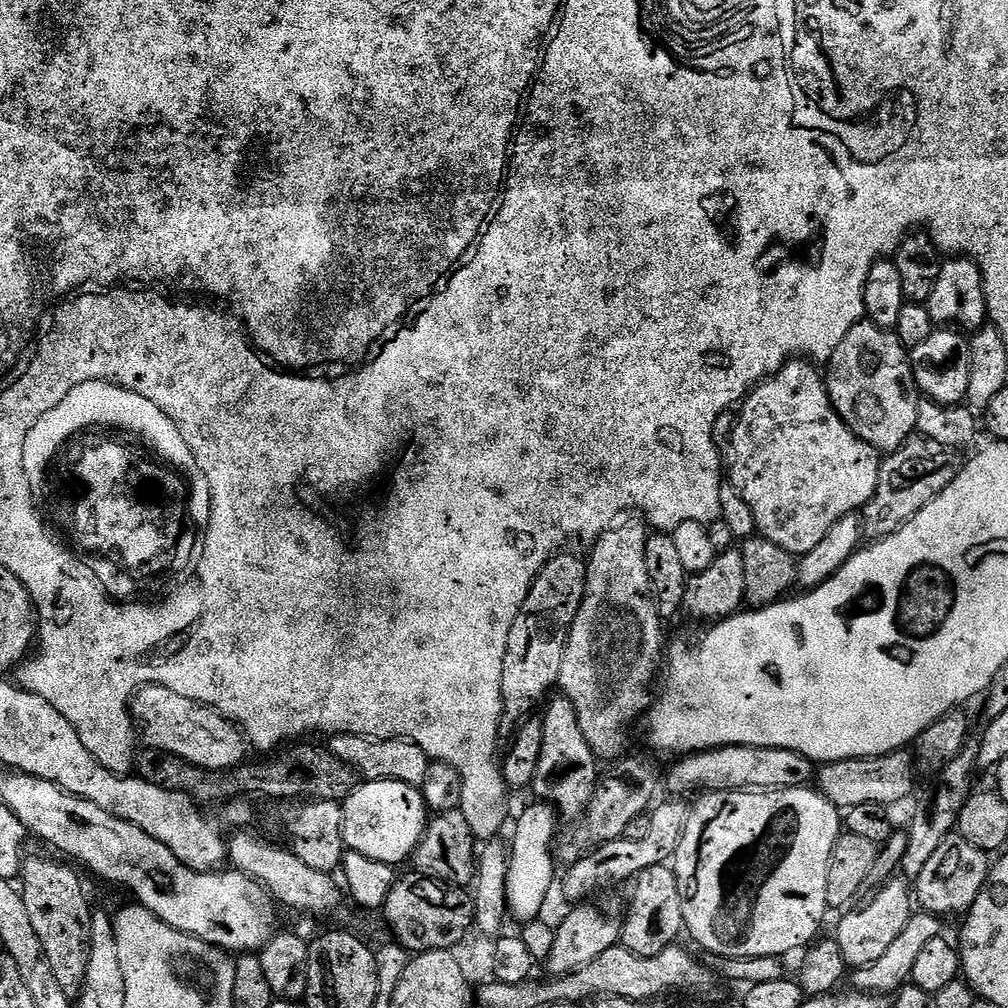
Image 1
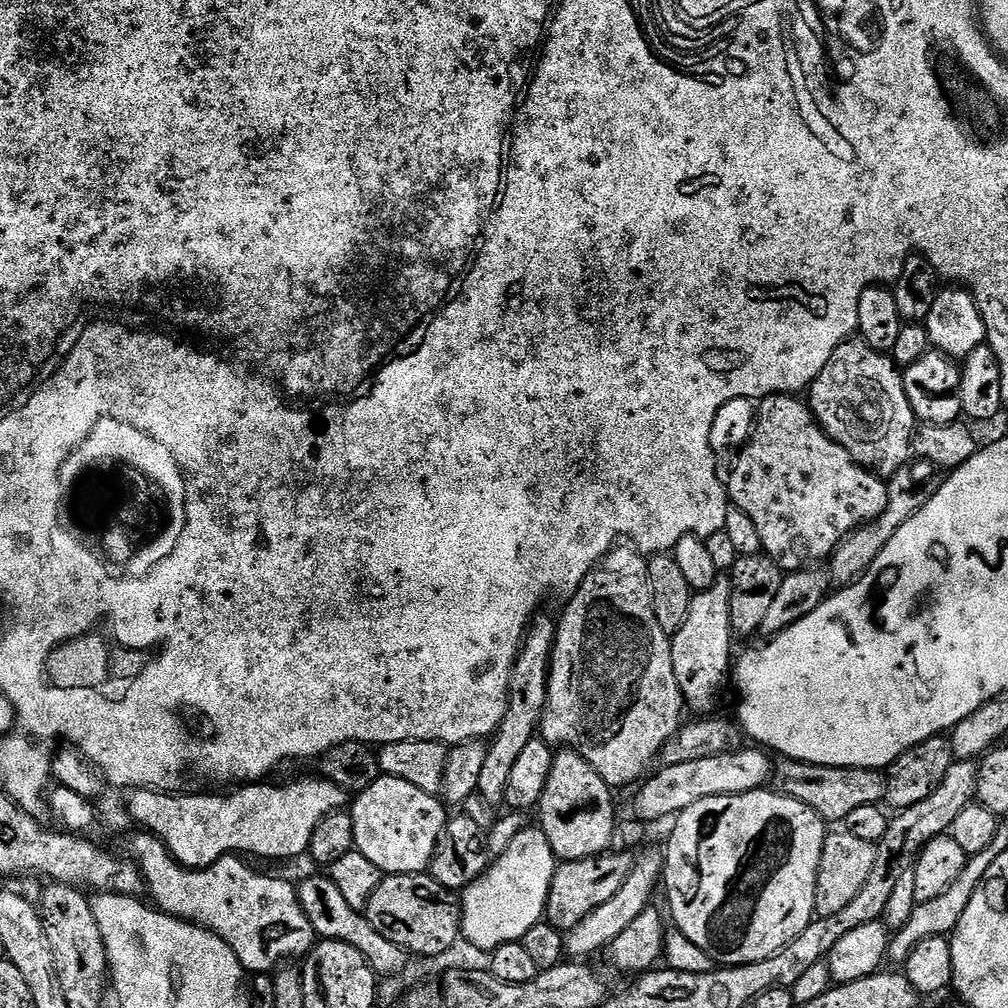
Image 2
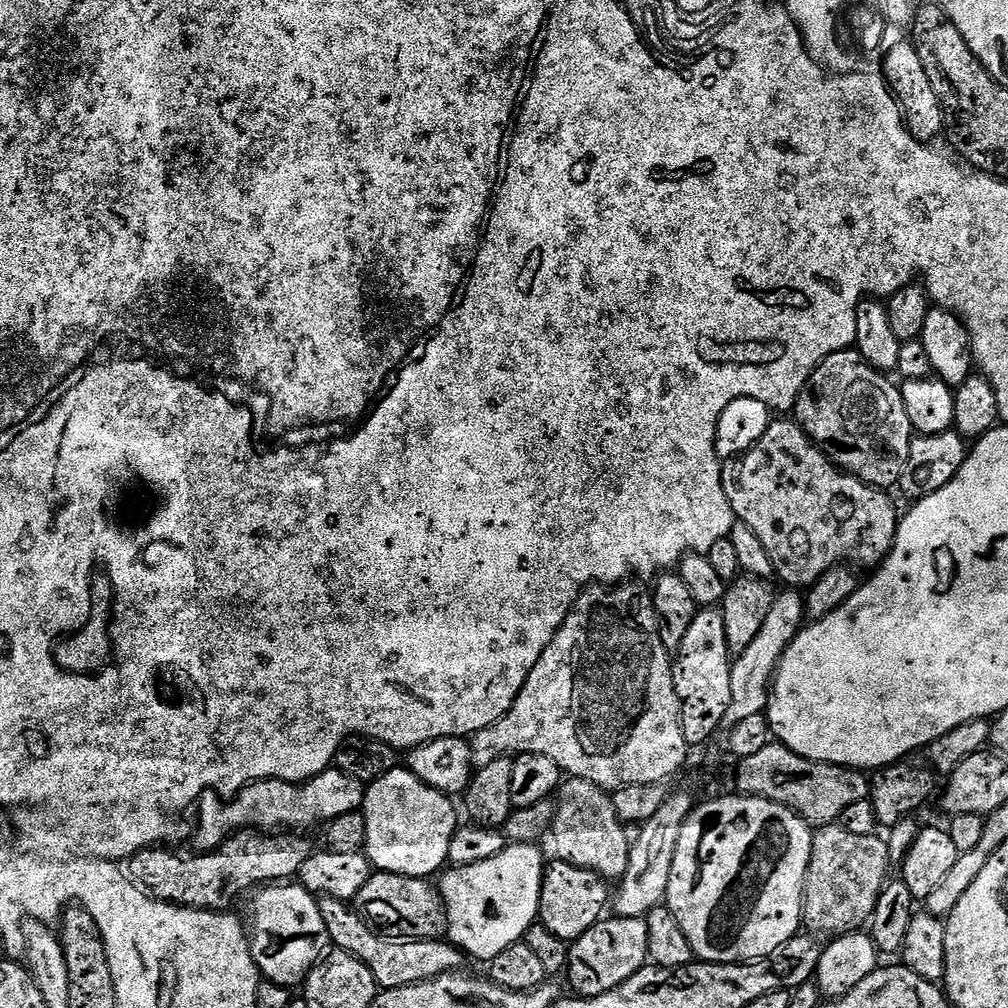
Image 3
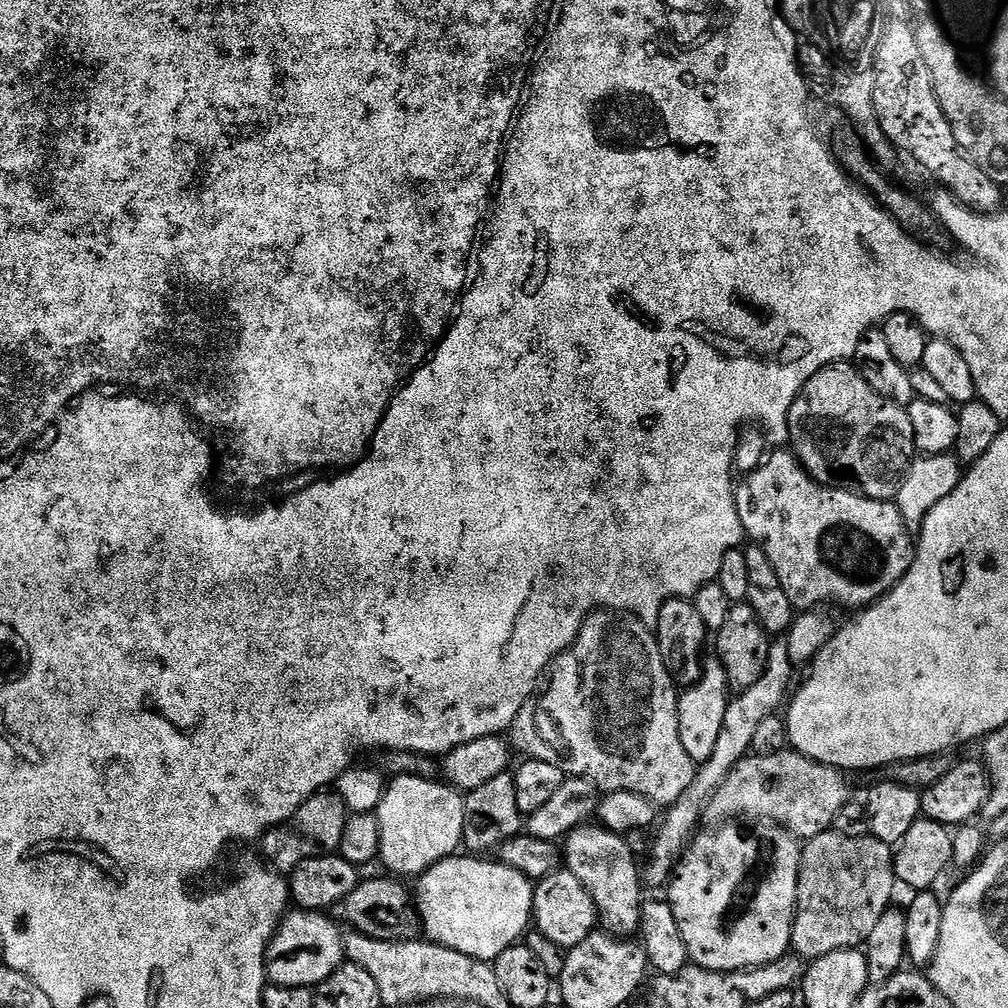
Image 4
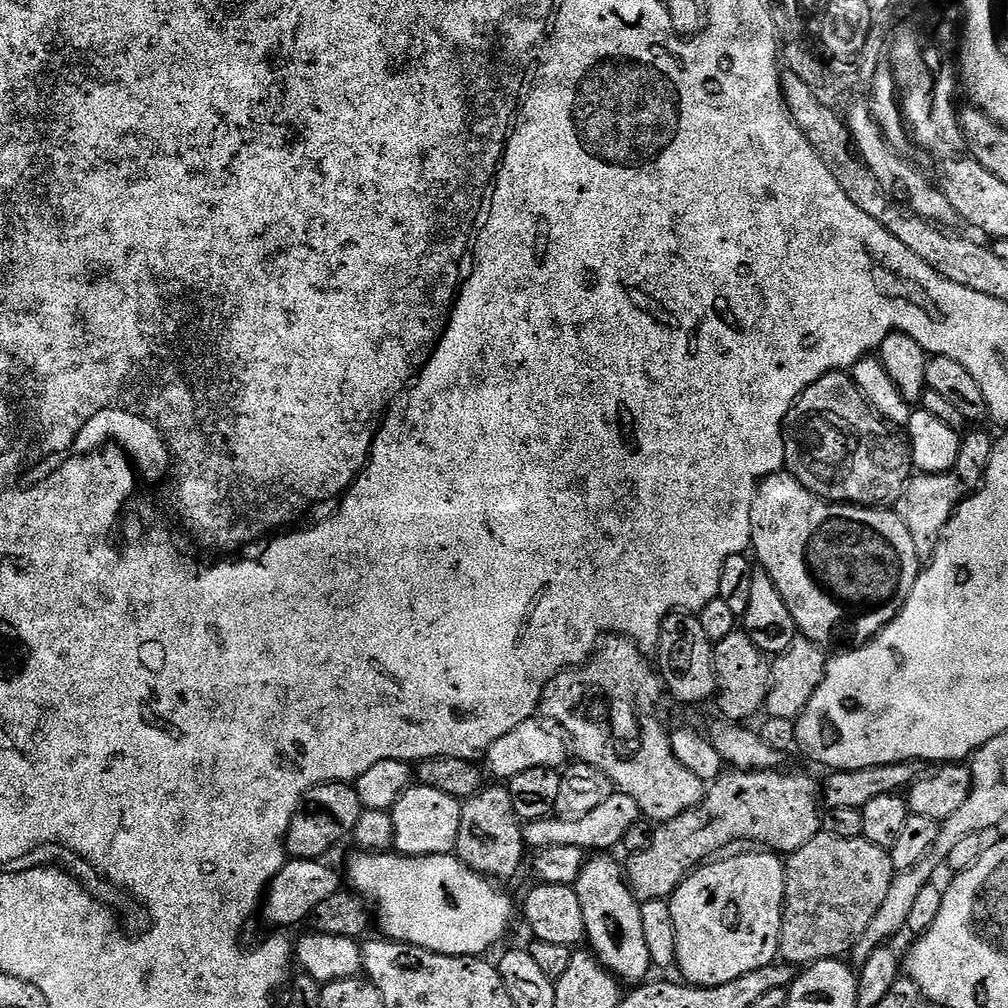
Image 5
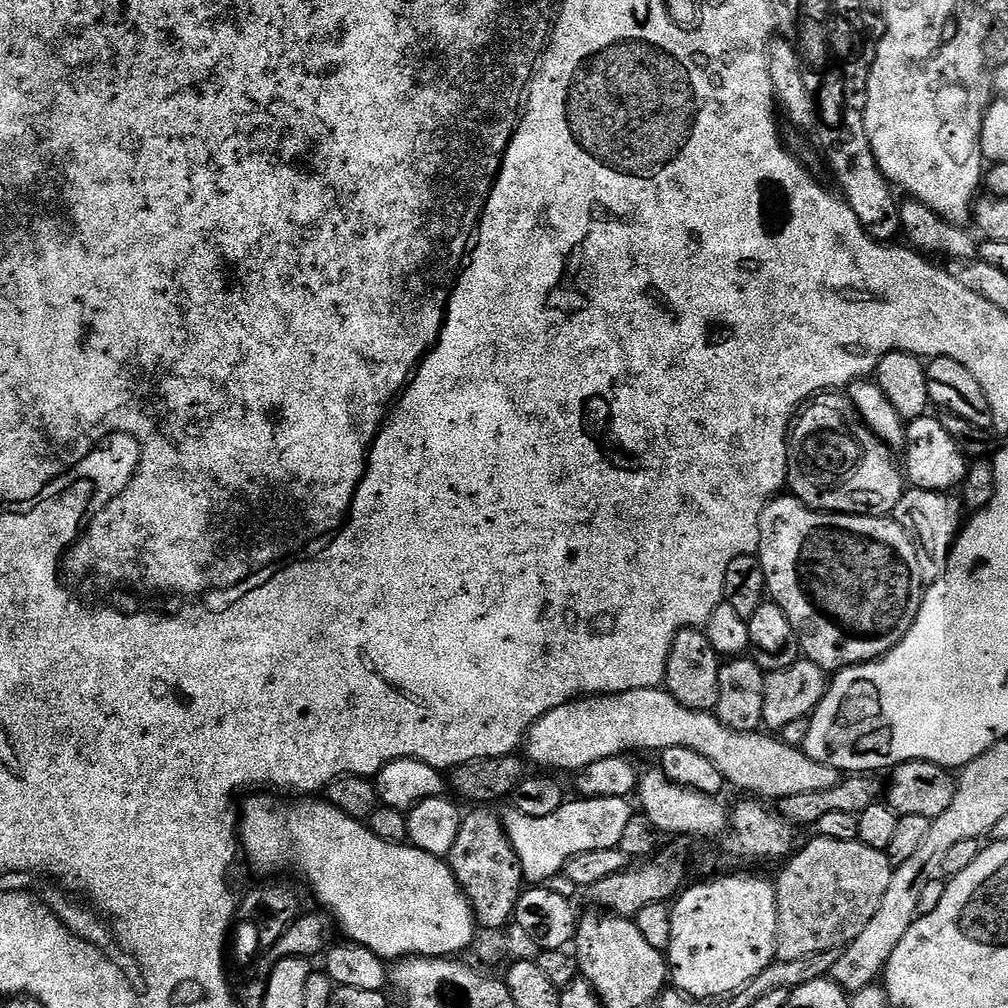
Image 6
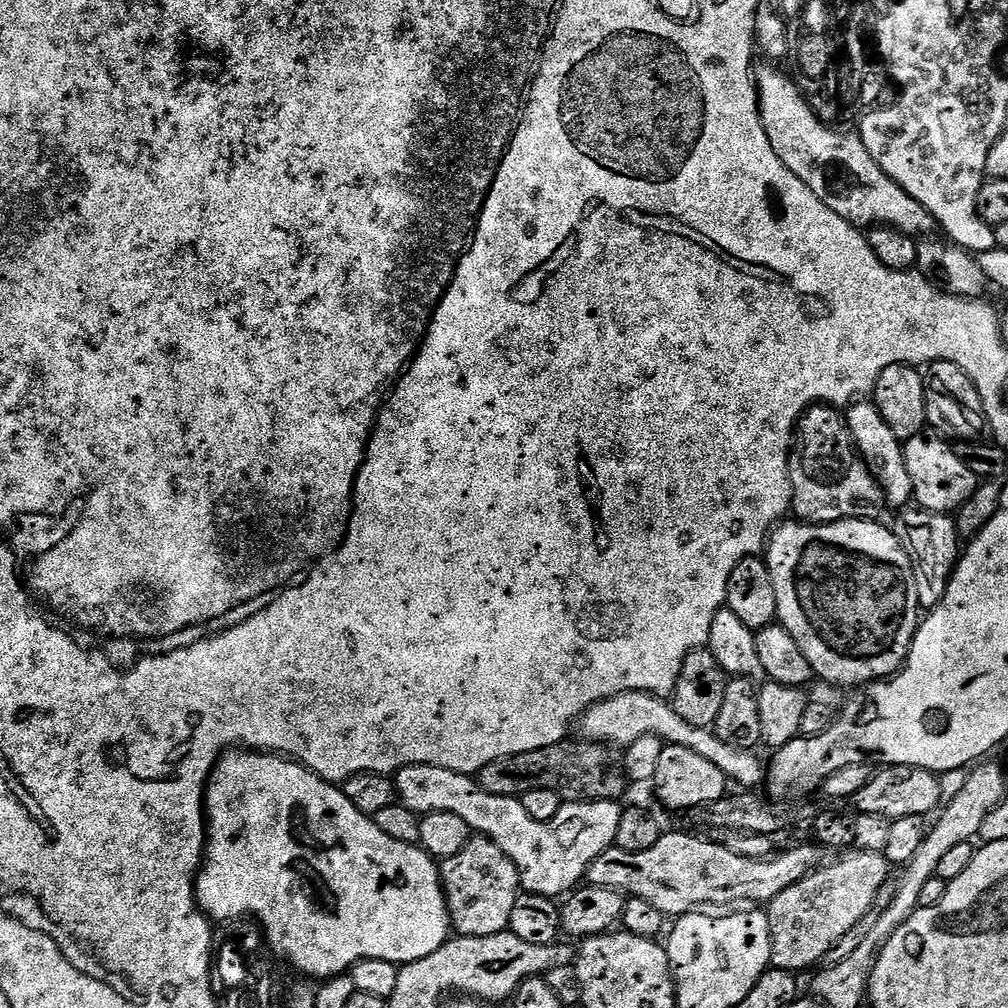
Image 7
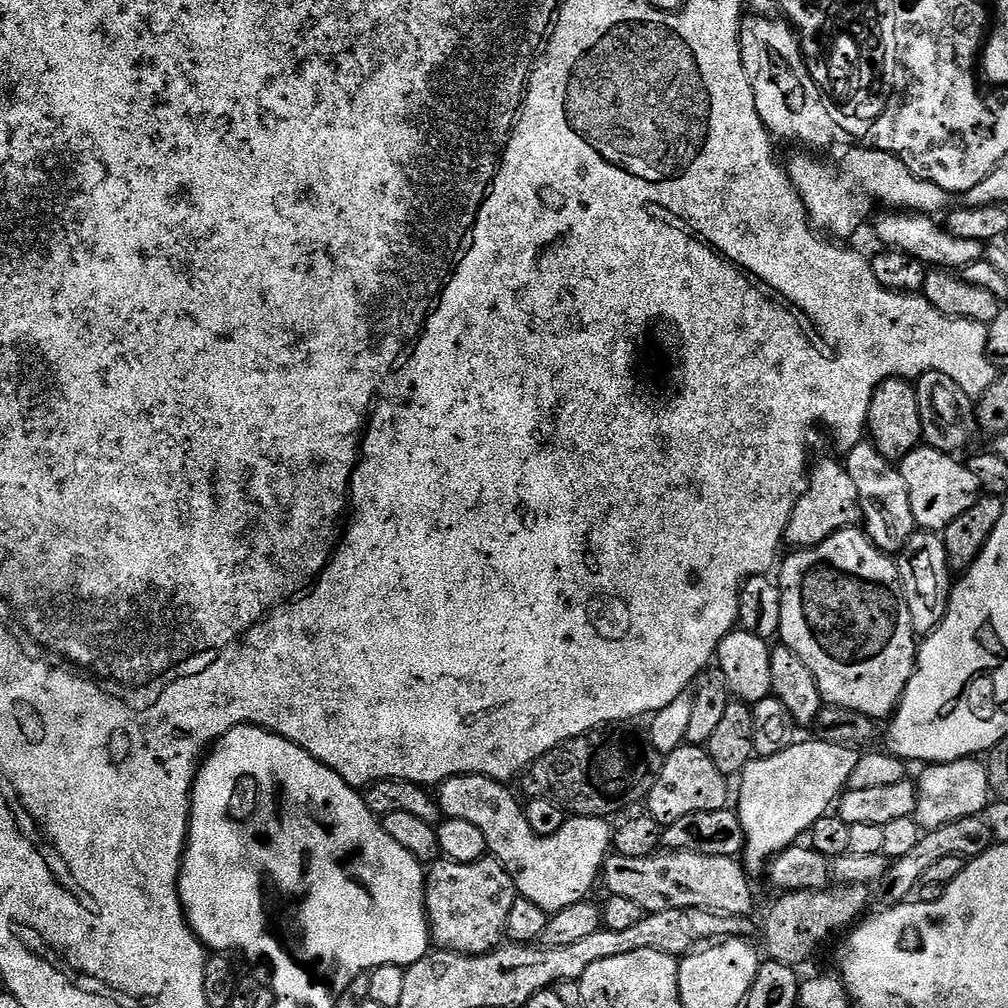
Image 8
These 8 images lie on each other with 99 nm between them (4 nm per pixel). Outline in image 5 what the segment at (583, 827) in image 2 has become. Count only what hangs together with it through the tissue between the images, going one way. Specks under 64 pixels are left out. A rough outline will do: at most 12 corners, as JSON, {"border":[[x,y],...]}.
{"border":[[612,854],[574,885],[587,947],[617,980],[653,971],[641,901]]}

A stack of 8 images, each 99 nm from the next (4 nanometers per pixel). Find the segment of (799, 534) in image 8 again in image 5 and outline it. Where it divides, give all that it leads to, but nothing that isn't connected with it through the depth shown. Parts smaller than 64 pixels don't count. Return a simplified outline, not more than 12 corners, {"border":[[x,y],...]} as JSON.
{"border":[[847,371],[784,420],[784,467],[825,502],[888,508],[912,449]]}

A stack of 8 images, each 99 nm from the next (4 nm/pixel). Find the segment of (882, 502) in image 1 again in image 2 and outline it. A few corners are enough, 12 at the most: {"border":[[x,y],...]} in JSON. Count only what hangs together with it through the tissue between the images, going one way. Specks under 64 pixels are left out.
{"border":[[913,459],[887,477],[886,510],[832,553],[833,585],[853,584],[940,489]]}

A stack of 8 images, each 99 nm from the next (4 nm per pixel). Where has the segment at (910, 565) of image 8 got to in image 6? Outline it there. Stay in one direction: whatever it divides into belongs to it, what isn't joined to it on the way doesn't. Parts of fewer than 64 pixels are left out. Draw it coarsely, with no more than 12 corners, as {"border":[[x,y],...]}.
{"border":[[909,487],[894,518],[925,585],[946,570],[962,527],[959,495]]}

